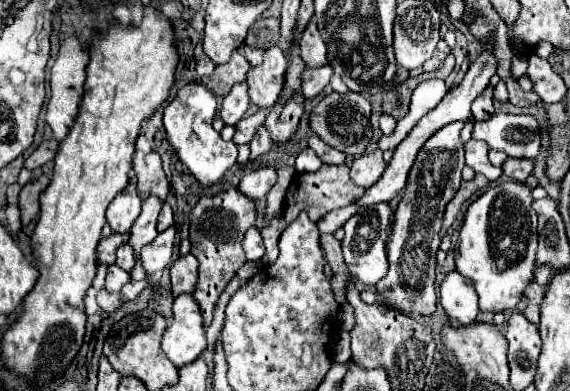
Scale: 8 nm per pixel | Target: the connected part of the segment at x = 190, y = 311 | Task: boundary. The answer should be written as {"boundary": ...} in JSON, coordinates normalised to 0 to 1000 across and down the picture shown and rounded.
{"boundary":[[[312,754],[305,765],[302,806],[302,831],[284,862],[284,898],[316,944],[344,923],[365,893],[365,867],[351,785],[337,754]]]}

